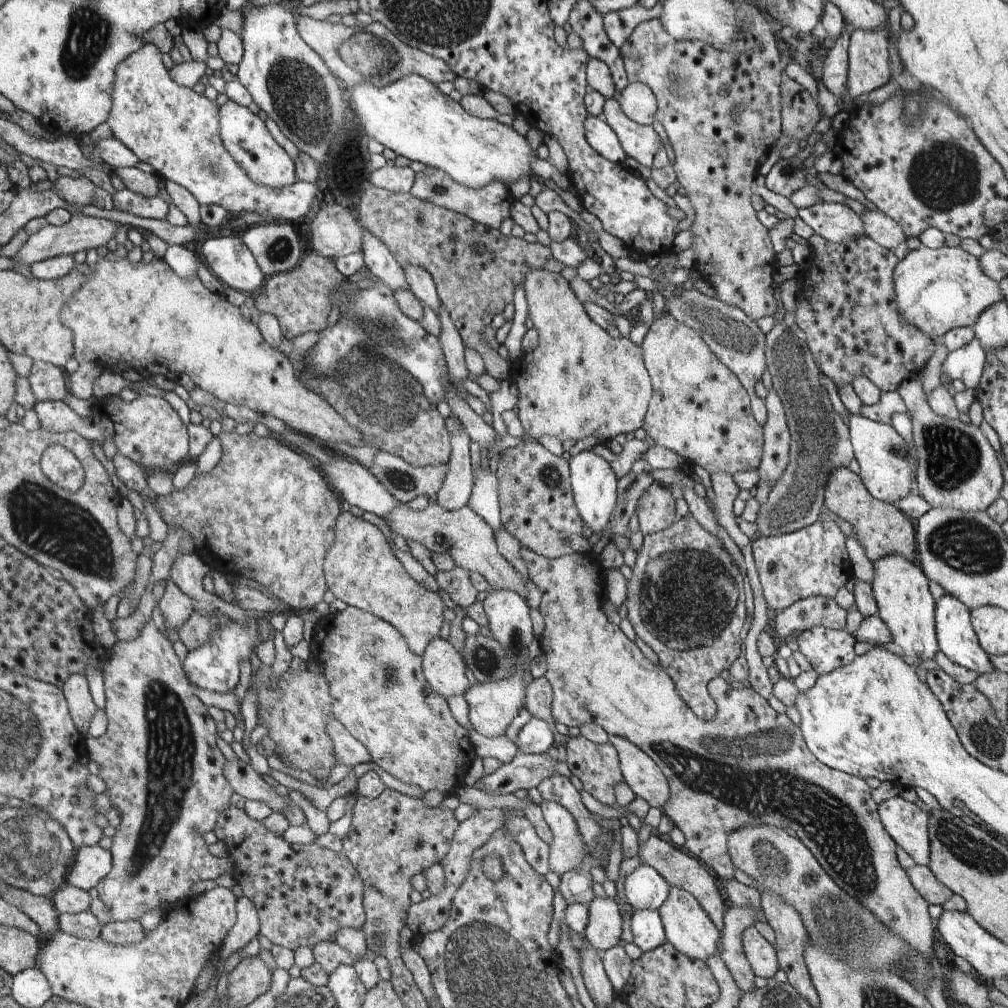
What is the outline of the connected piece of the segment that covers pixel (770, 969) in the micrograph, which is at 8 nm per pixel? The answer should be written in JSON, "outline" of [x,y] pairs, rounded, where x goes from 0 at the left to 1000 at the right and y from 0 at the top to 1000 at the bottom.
{"outline":[[[749,918],[740,920],[737,925],[737,941],[750,968],[766,971],[775,959],[772,958],[768,940],[756,931]]]}

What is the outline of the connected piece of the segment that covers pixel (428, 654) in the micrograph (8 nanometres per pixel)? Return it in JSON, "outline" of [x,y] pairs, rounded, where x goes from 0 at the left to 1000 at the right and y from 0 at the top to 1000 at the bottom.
{"outline":[[[445,634],[427,636],[419,652],[423,675],[435,688],[439,691],[456,690],[465,684],[461,654]]]}

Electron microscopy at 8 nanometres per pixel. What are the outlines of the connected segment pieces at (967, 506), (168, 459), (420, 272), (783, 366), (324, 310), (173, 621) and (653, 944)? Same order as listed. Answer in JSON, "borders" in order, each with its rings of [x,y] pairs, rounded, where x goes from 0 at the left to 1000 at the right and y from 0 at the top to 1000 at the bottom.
{"borders":[[[[908,374],[894,379],[890,388],[900,403],[906,421],[906,437],[911,453],[911,490],[924,504],[977,507],[992,493],[996,474],[988,448],[972,424],[956,421],[952,416],[944,417],[927,411],[915,380]]],[[[137,391],[133,392],[131,399],[125,399],[122,394],[115,393],[100,395],[95,398],[91,409],[86,412],[78,412],[72,404],[63,398],[36,399],[34,407],[37,409],[41,425],[49,427],[51,430],[75,428],[86,435],[87,438],[97,438],[100,442],[105,435],[111,436],[116,446],[138,460],[139,464],[144,466],[146,470],[157,467],[157,464],[169,464],[173,460],[183,459],[183,454],[187,450],[186,423],[181,419],[177,409],[171,405],[171,402],[163,394]]],[[[415,263],[399,264],[402,270],[405,286],[413,293],[421,303],[427,304],[431,310],[436,312],[438,300],[434,285],[431,282],[429,273],[421,266]]],[[[783,277],[776,282],[776,290],[771,295],[776,298],[778,311],[776,317],[760,332],[760,355],[768,387],[771,387],[777,399],[785,429],[785,456],[776,474],[765,484],[760,498],[753,503],[749,519],[751,531],[757,533],[787,529],[812,517],[818,500],[818,482],[822,470],[831,463],[841,463],[843,456],[848,454],[842,423],[837,421],[836,415],[825,404],[821,388],[813,381],[813,367],[802,345],[797,327],[789,319],[791,277]]],[[[304,252],[300,260],[296,261],[290,268],[278,271],[263,277],[262,284],[258,290],[252,292],[252,303],[259,311],[269,311],[276,316],[281,334],[285,336],[294,335],[302,329],[318,329],[325,324],[325,312],[329,310],[328,298],[326,292],[338,281],[344,278],[340,272],[333,266],[331,256],[320,255],[316,252]]],[[[171,574],[166,576],[158,603],[164,611],[165,619],[175,625],[193,606],[191,593],[188,593]]],[[[630,902],[627,908],[627,925],[629,936],[639,945],[649,943],[662,935],[659,916],[652,903]]]]}

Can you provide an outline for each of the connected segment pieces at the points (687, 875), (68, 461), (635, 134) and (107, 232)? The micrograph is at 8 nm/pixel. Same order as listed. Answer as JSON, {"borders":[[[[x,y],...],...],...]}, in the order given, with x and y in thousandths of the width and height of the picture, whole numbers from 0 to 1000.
{"borders":[[[[650,824],[641,835],[634,837],[632,847],[635,850],[636,857],[639,856],[640,858],[649,860],[649,863],[655,865],[665,878],[675,880],[688,887],[688,891],[691,891],[692,895],[698,900],[700,907],[703,907],[703,910],[707,912],[712,923],[715,924],[717,922],[718,893],[716,893],[716,889],[712,885],[710,873],[706,871],[706,867],[700,861],[696,861],[696,857],[694,857],[694,854],[690,850],[685,848],[679,842],[665,839],[663,834],[659,835],[657,830],[651,828]]],[[[51,440],[41,454],[41,465],[50,478],[74,489],[80,485],[82,464],[73,449],[63,445],[60,440]]],[[[601,98],[597,116],[611,130],[620,153],[632,159],[637,165],[647,166],[649,153],[655,145],[655,135],[647,124],[636,124],[625,119],[615,102],[610,98]]],[[[73,211],[67,217],[67,220],[62,224],[47,223],[38,228],[32,228],[28,238],[16,254],[12,256],[14,264],[26,262],[33,266],[45,261],[51,255],[72,253],[79,249],[89,248],[89,246],[95,247],[97,244],[106,244],[108,238],[113,236],[115,227],[119,223],[119,221],[105,216],[97,216],[83,211]]]]}

